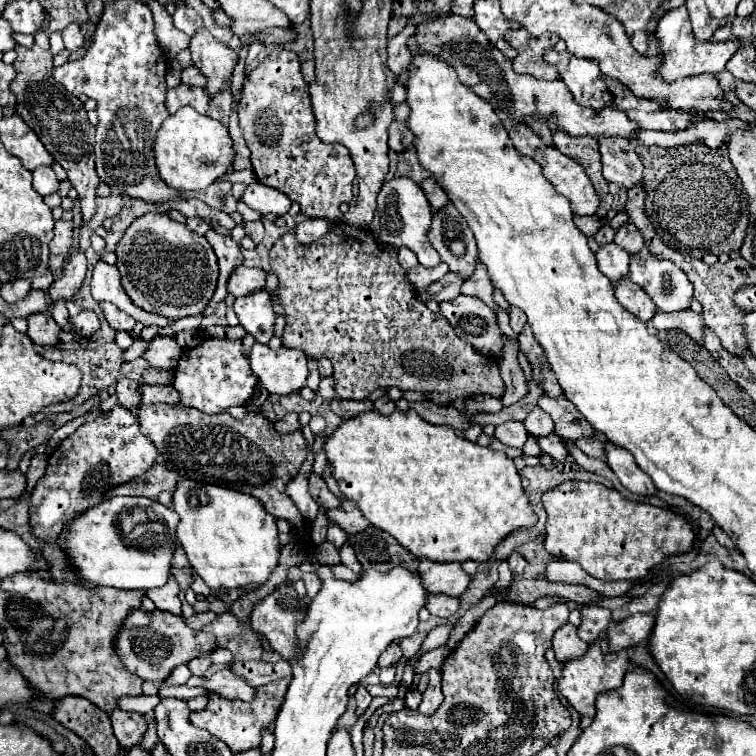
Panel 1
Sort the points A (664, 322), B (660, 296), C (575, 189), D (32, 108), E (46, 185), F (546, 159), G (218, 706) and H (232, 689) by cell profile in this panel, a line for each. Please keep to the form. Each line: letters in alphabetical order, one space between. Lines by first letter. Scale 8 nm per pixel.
A
B
C F
D
E
G
H

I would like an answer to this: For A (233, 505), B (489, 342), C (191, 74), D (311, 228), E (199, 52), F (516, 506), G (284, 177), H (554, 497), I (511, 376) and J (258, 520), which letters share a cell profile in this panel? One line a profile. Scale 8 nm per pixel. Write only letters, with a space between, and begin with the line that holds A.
A J
B
C
D
E
F
G
H
I

